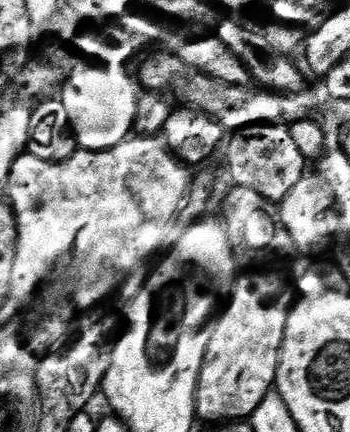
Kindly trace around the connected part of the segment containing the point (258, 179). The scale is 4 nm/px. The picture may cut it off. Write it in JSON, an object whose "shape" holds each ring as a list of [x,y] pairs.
{"shape":[[[260,123],[257,127],[243,127],[227,140],[223,155],[228,162],[228,175],[235,186],[254,189],[254,193],[262,193],[262,197],[277,205],[290,189],[294,189],[294,185],[298,185],[298,181],[306,178],[306,160],[287,126]]]}

